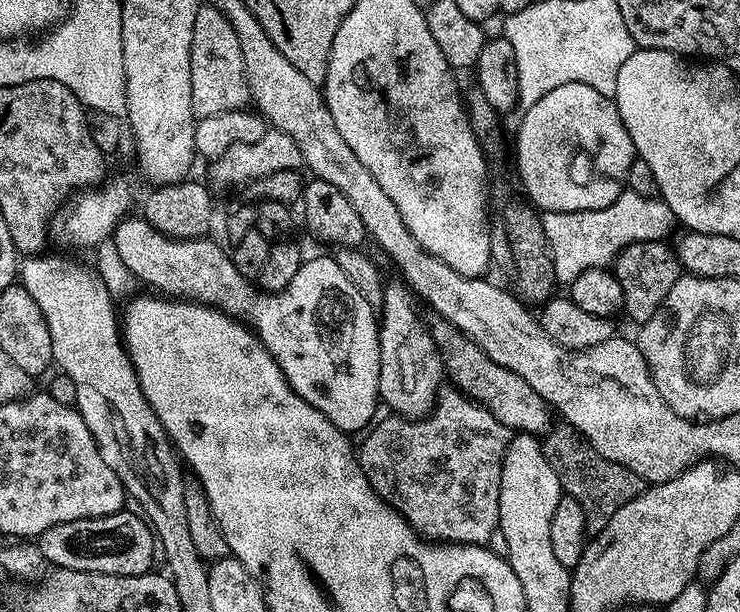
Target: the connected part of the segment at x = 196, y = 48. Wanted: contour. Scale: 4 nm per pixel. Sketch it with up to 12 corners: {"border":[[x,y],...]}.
{"border":[[211,2],[194,18],[192,115],[250,104],[242,46]]}

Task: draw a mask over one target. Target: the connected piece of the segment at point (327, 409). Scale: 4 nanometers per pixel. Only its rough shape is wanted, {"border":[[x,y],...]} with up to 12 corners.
{"border":[[111,238],[157,293],[248,325],[345,434],[377,415],[380,325],[331,256],[259,292],[209,238]]}

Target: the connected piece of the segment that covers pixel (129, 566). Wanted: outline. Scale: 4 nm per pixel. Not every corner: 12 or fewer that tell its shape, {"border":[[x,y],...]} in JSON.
{"border":[[135,511],[50,526],[57,568],[133,576],[158,541]]}

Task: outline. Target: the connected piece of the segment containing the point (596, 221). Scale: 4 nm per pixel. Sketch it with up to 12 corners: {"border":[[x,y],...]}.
{"border":[[659,195],[543,217],[564,286],[678,224]]}

